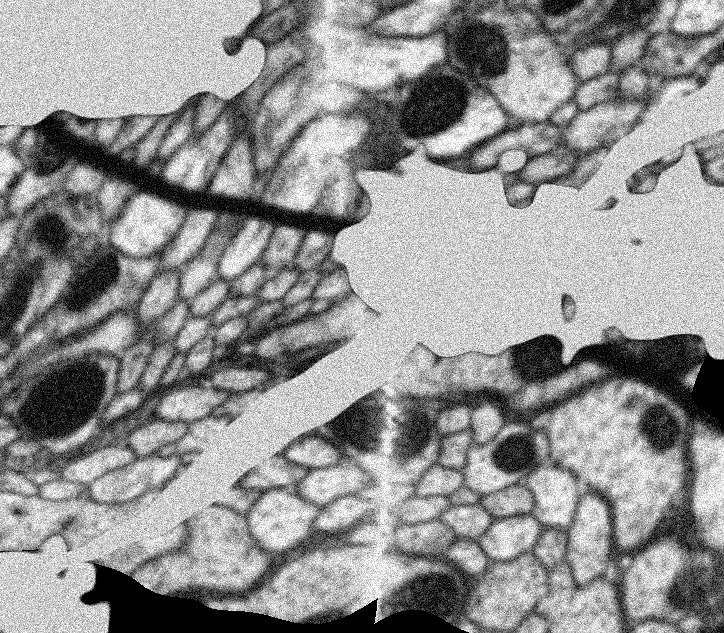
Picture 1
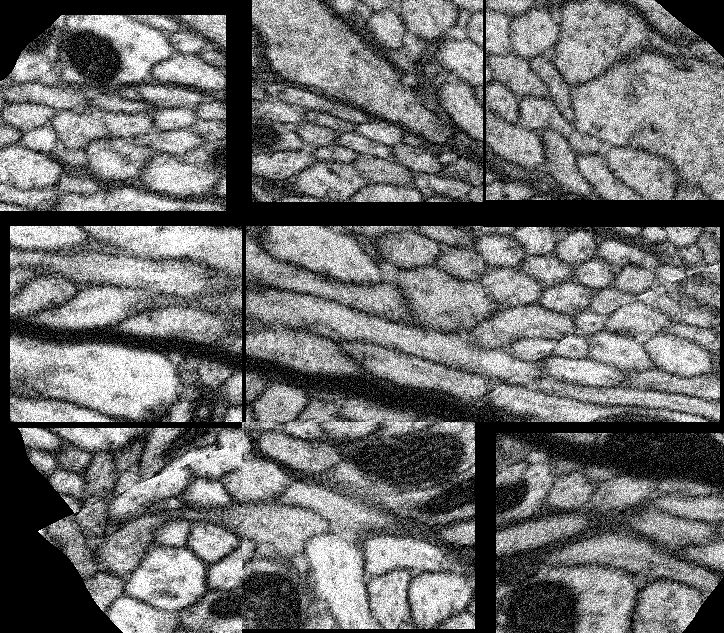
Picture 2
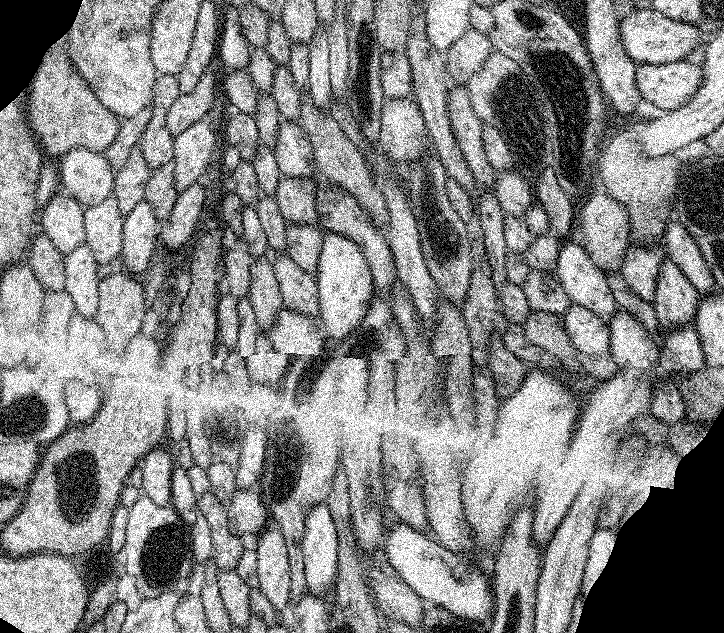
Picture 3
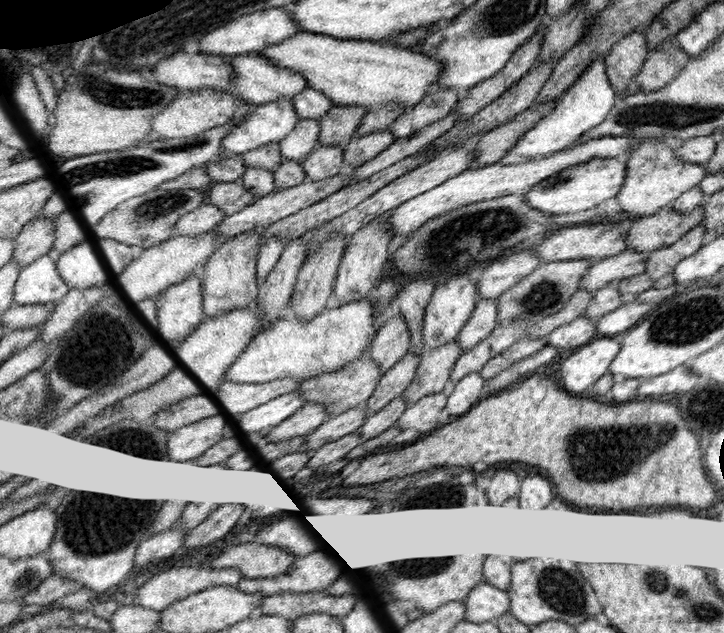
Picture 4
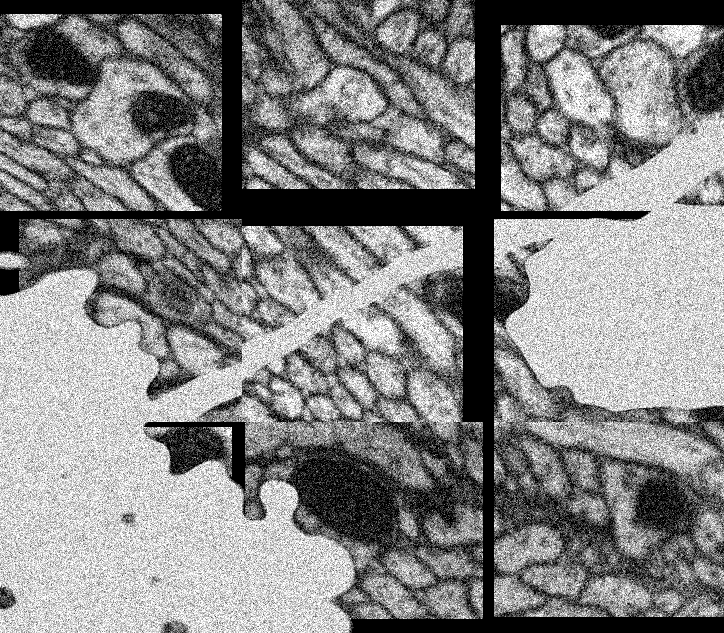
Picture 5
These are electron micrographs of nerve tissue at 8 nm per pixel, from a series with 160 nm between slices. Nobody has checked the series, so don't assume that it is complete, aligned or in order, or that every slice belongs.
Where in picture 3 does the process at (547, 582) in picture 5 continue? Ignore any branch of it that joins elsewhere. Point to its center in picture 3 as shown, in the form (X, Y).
(193, 106)

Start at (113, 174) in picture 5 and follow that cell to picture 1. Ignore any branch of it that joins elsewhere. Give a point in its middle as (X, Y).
(534, 138)

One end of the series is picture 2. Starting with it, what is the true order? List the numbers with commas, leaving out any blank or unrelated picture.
2, 3, 4, 1, 5

